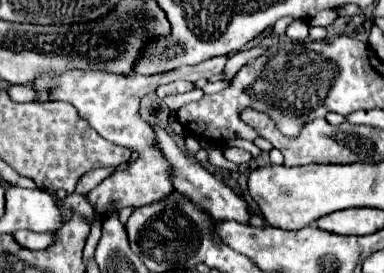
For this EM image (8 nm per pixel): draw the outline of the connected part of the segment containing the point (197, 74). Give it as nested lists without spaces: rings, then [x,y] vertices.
[[[216,56],[198,66],[184,66],[156,76],[138,76],[138,74],[116,76],[112,72],[62,72],[60,76],[40,76],[40,80],[32,84],[32,90],[36,92],[34,102],[48,102],[48,100],[70,102],[72,106],[78,108],[80,116],[86,118],[102,138],[120,146],[128,146],[138,152],[138,160],[134,164],[130,164],[126,170],[114,172],[88,194],[90,204],[100,214],[104,214],[110,208],[126,208],[126,206],[140,208],[172,194],[174,188],[170,182],[170,166],[164,160],[162,152],[156,148],[154,130],[138,114],[140,100],[144,94],[148,94],[148,90],[154,90],[158,84],[168,84],[174,80],[188,80],[188,82],[196,82],[200,78],[208,80],[210,76],[216,76],[224,70],[226,60],[228,60],[226,56]]]

